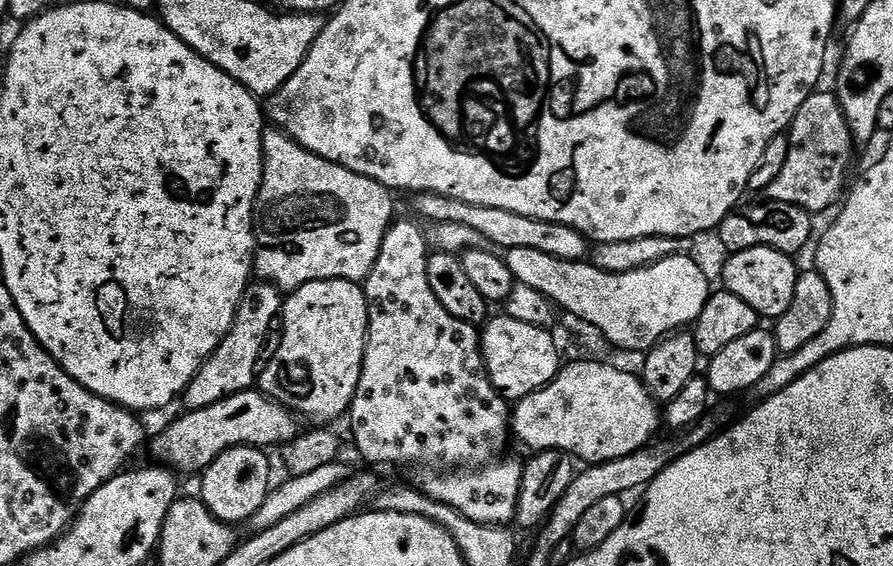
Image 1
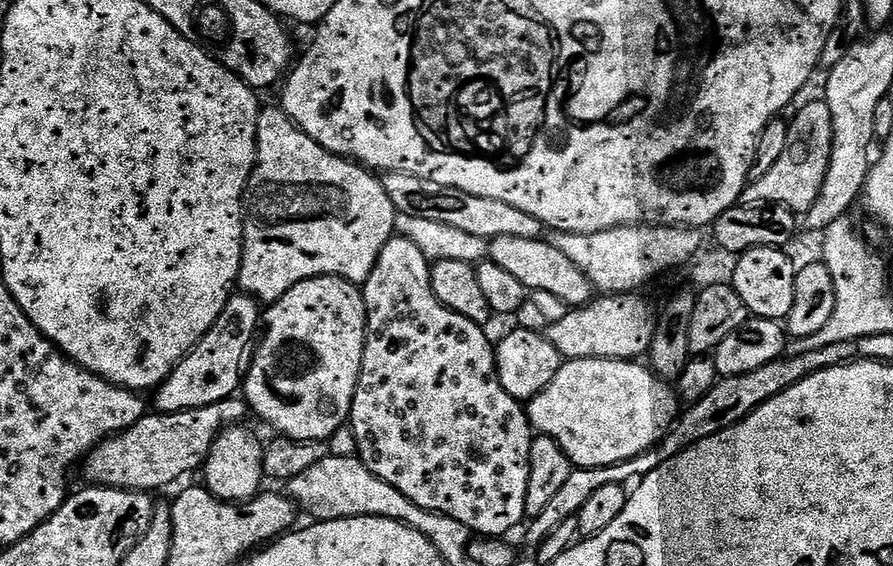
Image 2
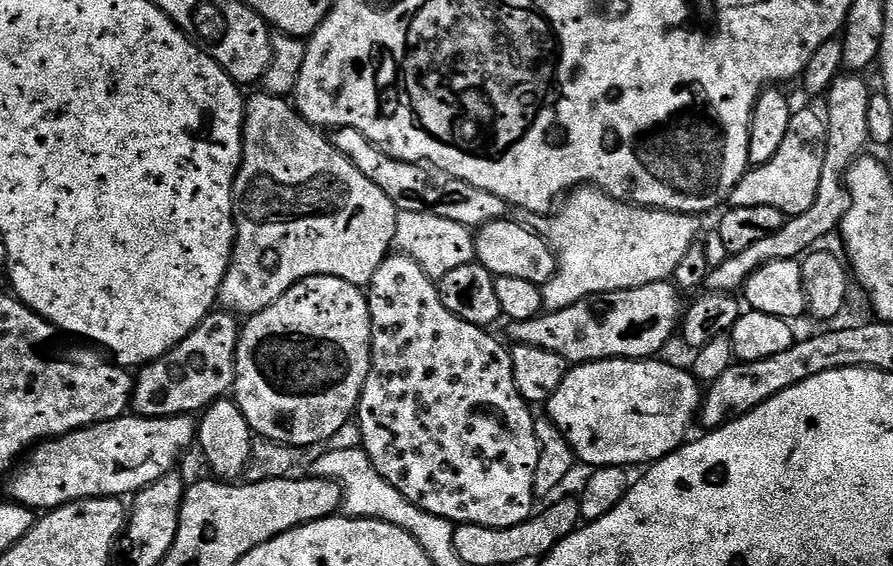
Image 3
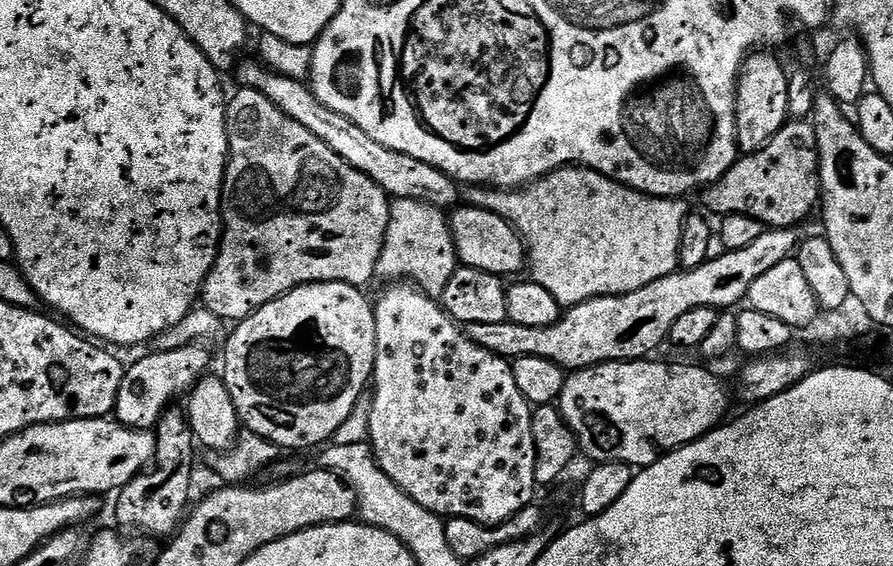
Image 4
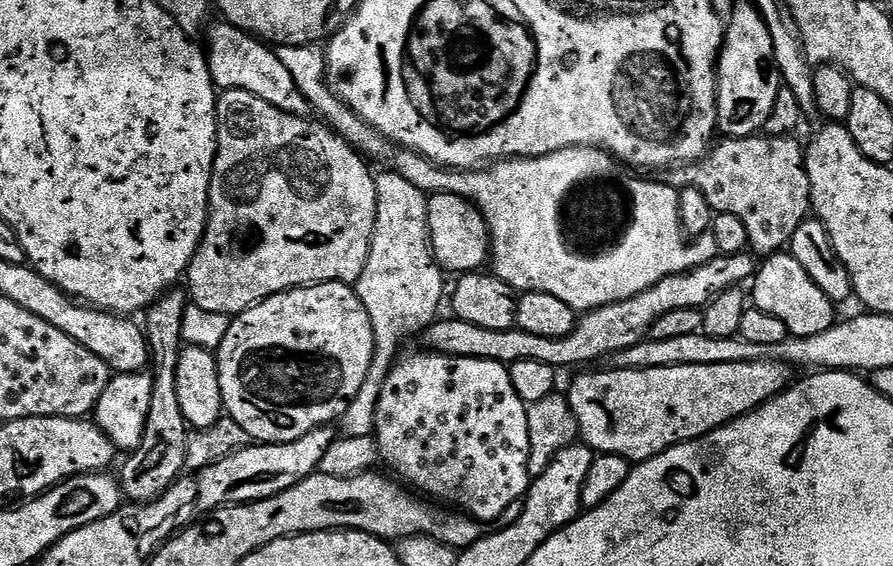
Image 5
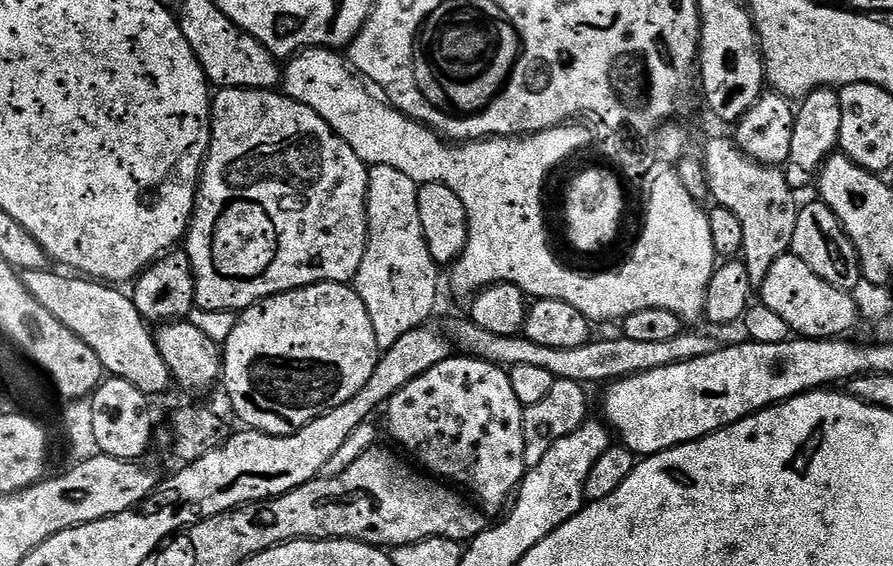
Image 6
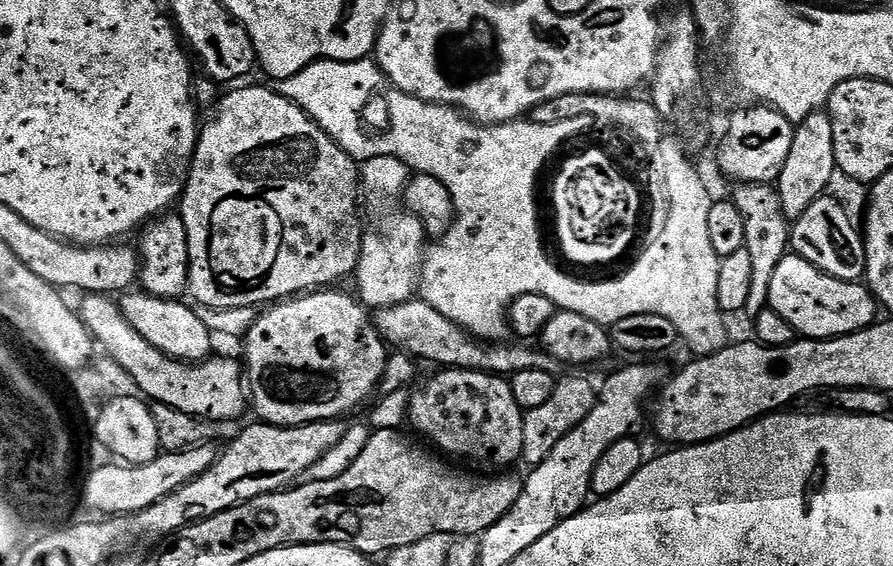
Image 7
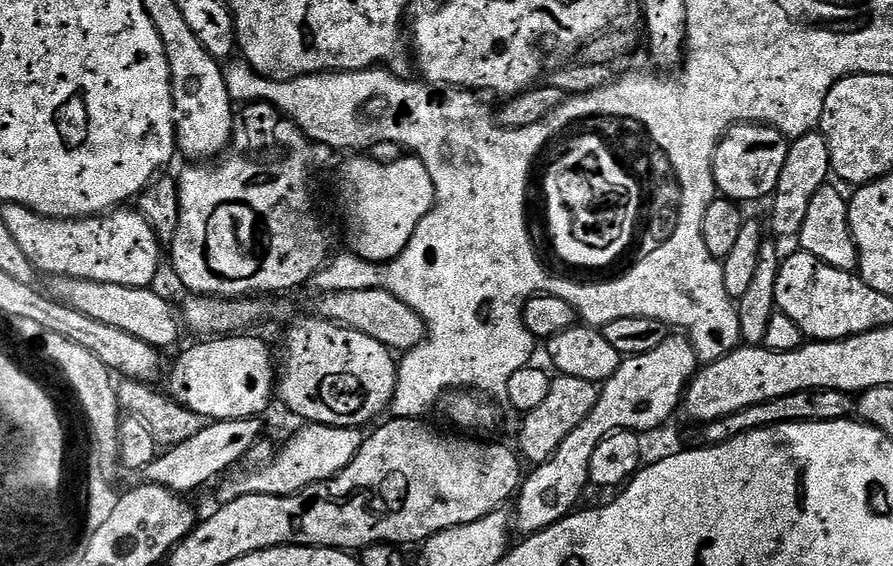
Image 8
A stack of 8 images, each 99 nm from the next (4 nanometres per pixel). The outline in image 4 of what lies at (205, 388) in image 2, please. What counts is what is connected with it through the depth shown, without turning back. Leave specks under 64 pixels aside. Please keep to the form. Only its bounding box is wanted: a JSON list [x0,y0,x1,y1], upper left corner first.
[115,343,209,429]

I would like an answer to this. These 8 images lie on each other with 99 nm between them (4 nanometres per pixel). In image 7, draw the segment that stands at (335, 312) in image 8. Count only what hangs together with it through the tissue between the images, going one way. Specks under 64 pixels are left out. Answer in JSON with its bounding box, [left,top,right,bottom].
[374,298,562,378]

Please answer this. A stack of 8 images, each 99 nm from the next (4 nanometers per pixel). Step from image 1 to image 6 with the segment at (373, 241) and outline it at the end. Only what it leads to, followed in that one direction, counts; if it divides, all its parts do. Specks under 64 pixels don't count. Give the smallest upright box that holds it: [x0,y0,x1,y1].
[186,88,369,313]

